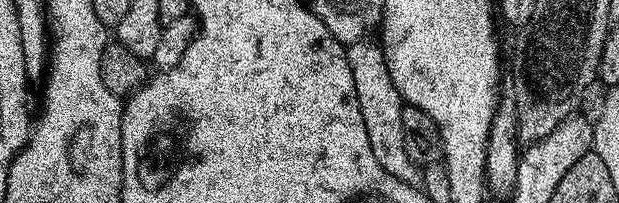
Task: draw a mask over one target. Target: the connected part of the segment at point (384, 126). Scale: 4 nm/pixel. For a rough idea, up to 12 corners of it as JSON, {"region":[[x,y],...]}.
{"region":[[346,45],[373,158],[418,185],[382,47]]}

